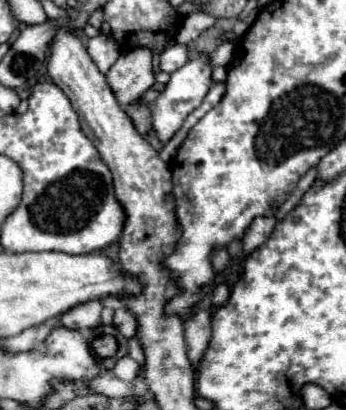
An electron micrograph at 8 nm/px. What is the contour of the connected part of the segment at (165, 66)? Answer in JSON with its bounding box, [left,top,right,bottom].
[159,44,189,72]

